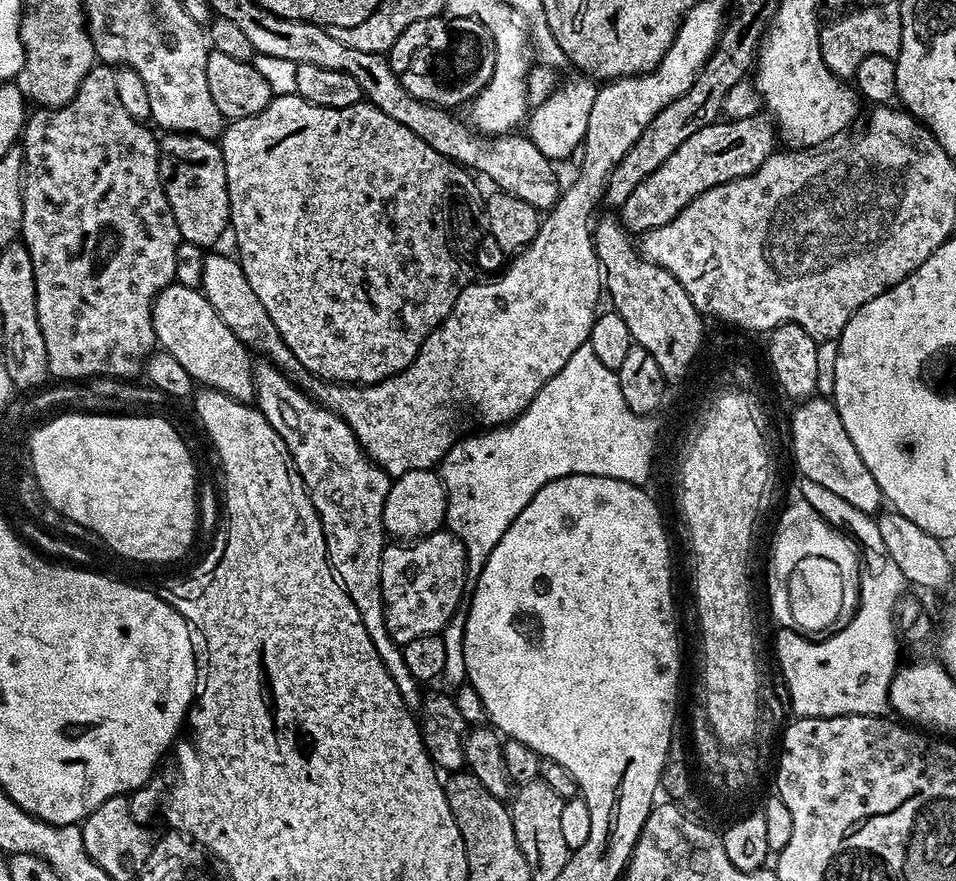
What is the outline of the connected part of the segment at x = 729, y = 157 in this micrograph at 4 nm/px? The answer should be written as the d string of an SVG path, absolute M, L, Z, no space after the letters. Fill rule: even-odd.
M764 114L707 124L702 130L698 130L698 134L690 134L690 138L686 138L686 142L682 142L682 146L678 146L678 150L674 150L674 154L670 154L670 158L666 158L666 162L662 162L662 166L658 166L658 170L654 170L654 174L646 178L646 182L640 183L632 191L630 198L626 198L626 202L622 202L618 209L618 219L624 225L624 231L643 234L658 226L666 226L666 222L674 219L691 200L698 198L698 194L719 184L754 174L754 170L758 170L758 166L762 166L762 162L766 162L766 158L772 155L777 144L777 125Z

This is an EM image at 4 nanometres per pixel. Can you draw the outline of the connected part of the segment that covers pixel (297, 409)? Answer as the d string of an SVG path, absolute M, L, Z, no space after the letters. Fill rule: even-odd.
M260 362L253 367L252 377L256 383L256 395L254 397L255 407L260 409L260 413L266 418L266 422L270 422L270 426L274 426L274 430L282 438L282 442L286 442L286 450L292 455L292 464L296 468L296 475L302 478L302 482L308 491L310 502L314 506L314 510L320 519L322 526L322 534L326 542L326 550L328 551L328 564L332 567L332 572L336 579L343 584L346 594L350 598L350 602L354 602L354 606L358 610L358 614L362 618L362 626L366 626L366 634L370 634L370 642L374 642L374 650L378 650L378 658L382 658L382 662L386 666L386 670L390 674L390 678L394 678L394 686L398 686L398 694L402 694L404 699L404 707L409 710L416 710L420 707L422 699L422 684L421 681L414 678L414 674L410 674L410 670L406 666L406 658L404 657L404 649L401 645L394 642L394 638L390 638L390 630L386 630L386 614L384 613L384 599L382 598L382 554L386 547L386 533L384 523L382 522L382 510L386 506L386 494L390 494L390 486L392 485L393 477L373 462L368 455L362 450L362 446L358 442L358 438L354 438L354 430L350 430L350 426L336 412L330 411L324 405L319 404L317 400L312 399L303 388L292 383L289 377L285 376L275 364Z

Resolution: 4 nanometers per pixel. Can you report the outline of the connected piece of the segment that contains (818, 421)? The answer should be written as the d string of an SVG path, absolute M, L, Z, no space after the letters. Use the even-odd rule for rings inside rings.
M809 398L793 408L796 409L792 412L790 438L792 434L792 456L799 475L826 486L830 494L838 494L842 502L850 502L856 510L879 513L885 503L884 495L880 493L878 482L874 482L874 474L866 470L862 454L854 450L854 442L850 442L850 434L846 434L846 426L842 426L835 403L828 398Z

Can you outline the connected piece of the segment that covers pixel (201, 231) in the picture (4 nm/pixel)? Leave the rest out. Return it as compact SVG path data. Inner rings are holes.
M170 132L159 141L159 145L160 180L164 184L164 193L170 202L181 241L193 243L203 250L219 245L216 243L223 238L224 232L226 236L232 219L226 162L219 143L188 132Z

